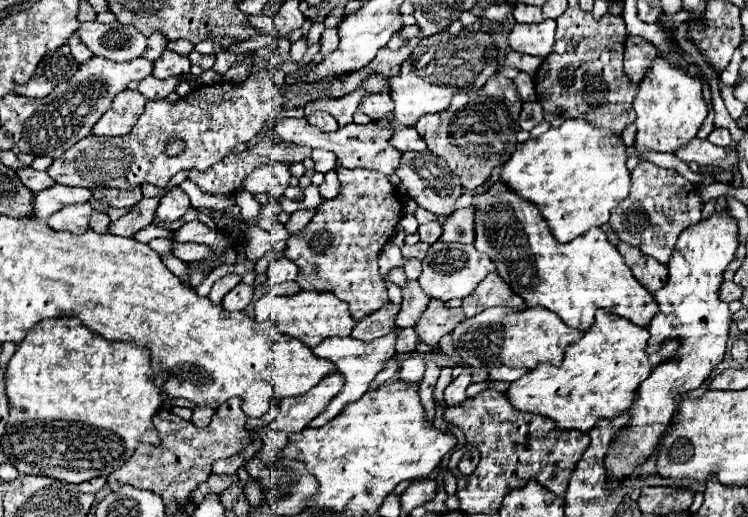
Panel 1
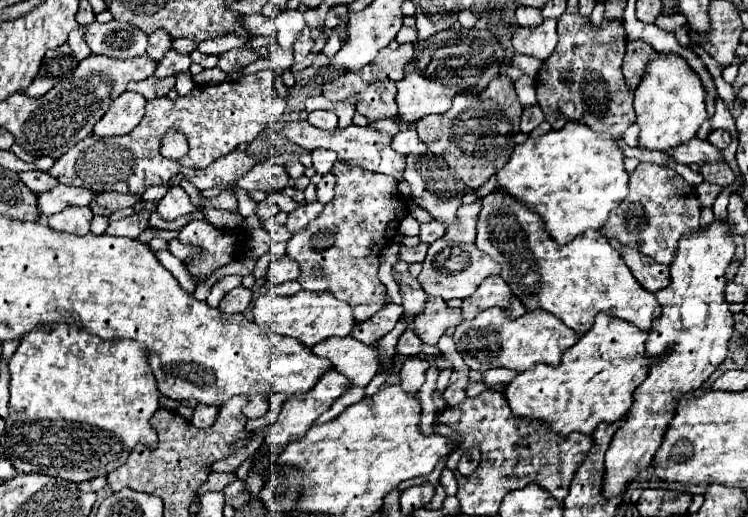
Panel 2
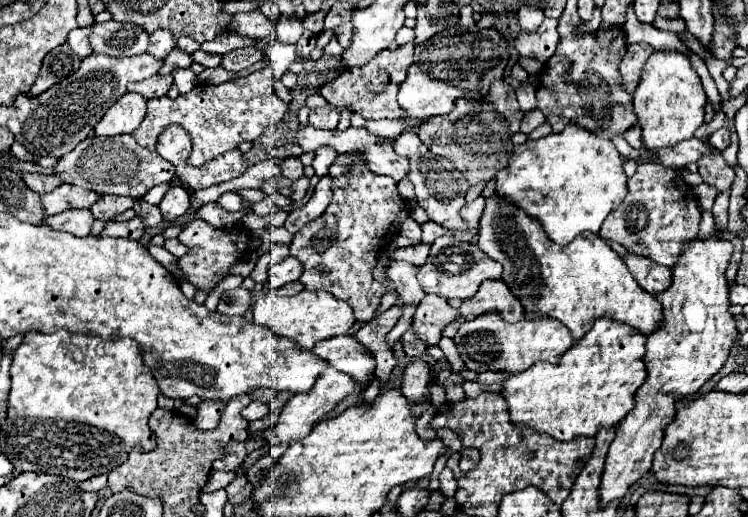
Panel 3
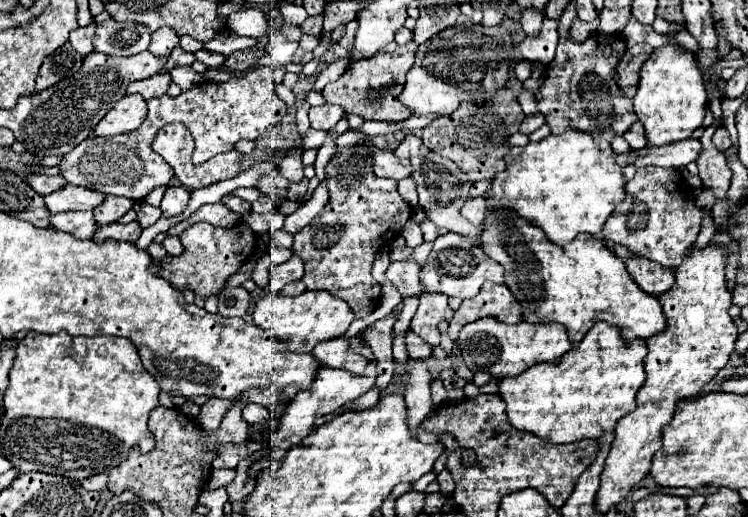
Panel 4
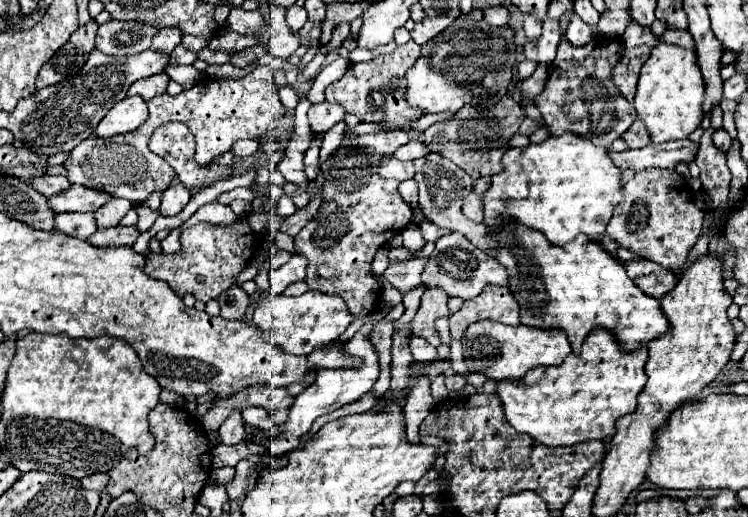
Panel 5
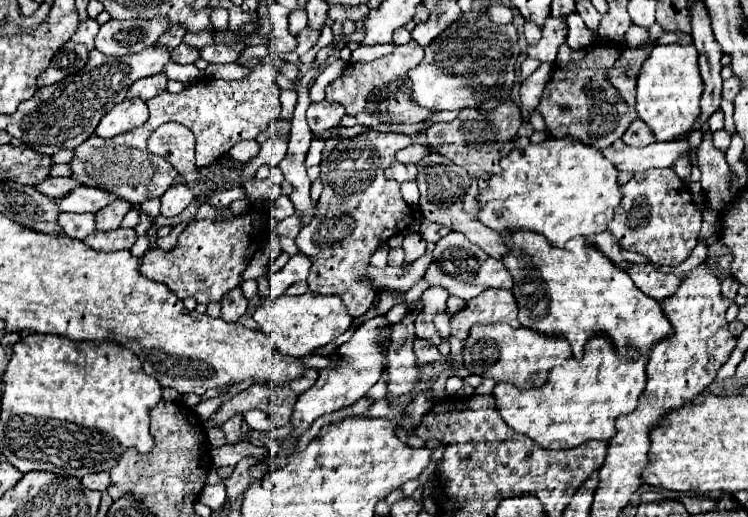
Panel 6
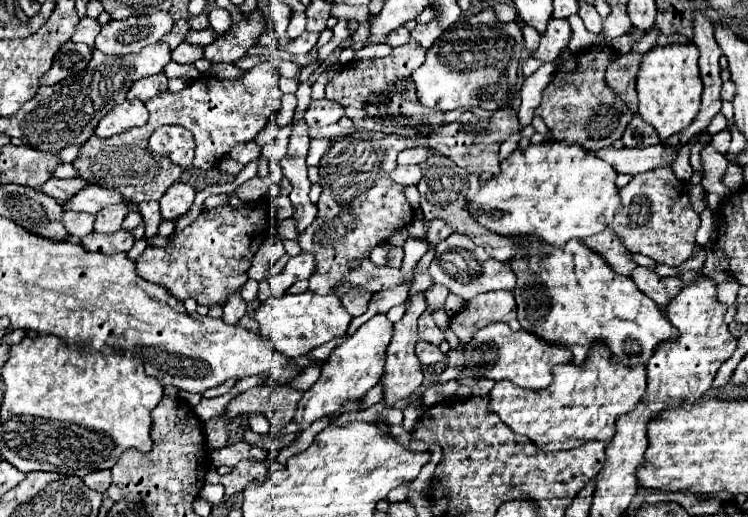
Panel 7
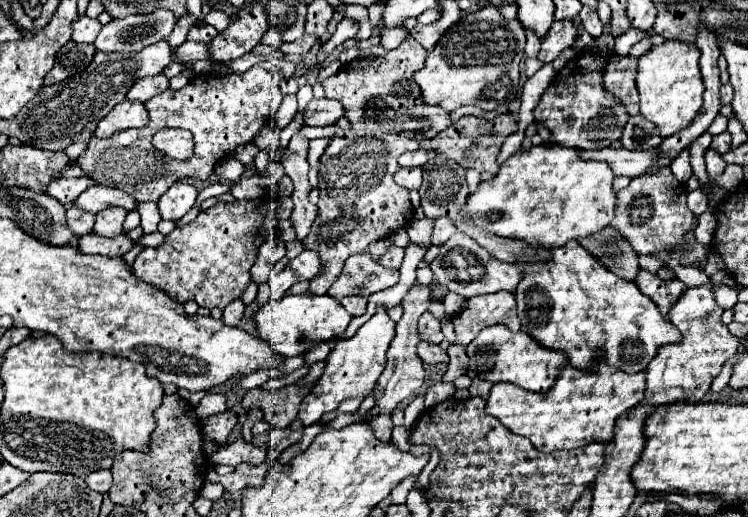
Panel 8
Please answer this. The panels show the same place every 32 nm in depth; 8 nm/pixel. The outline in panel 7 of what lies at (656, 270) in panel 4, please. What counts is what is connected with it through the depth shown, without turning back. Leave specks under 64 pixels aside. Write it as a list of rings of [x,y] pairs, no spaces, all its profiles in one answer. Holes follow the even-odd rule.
[[[638,266],[636,276],[632,276],[632,280],[636,282],[638,290],[642,290],[646,296],[650,296],[658,304],[658,308],[662,312],[666,312],[666,306],[670,304],[670,300],[684,286],[684,282],[678,276],[674,276],[674,278],[662,278],[656,272],[652,272],[648,268],[642,268],[642,266]]]

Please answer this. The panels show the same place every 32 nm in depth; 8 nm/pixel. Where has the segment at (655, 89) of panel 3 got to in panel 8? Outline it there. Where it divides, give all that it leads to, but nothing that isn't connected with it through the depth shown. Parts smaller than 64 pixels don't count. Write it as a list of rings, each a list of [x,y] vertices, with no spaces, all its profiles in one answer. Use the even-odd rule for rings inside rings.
[[[666,40],[660,46],[652,46],[638,60],[636,86],[640,92],[640,112],[646,120],[660,128],[664,138],[672,136],[672,132],[678,132],[680,128],[686,128],[704,102],[704,82],[698,60],[700,50],[694,44],[684,44],[678,40]]]

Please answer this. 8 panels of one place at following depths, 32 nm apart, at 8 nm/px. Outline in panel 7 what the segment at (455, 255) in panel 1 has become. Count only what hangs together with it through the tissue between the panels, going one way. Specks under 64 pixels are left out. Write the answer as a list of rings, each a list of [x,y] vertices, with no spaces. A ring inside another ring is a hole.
[[[452,234],[450,238],[446,238],[444,242],[436,246],[436,258],[430,264],[430,274],[432,274],[434,284],[446,286],[452,294],[462,296],[464,300],[470,300],[482,292],[514,290],[516,286],[516,274],[510,268],[510,264],[490,258],[484,248],[476,246],[464,234]]]

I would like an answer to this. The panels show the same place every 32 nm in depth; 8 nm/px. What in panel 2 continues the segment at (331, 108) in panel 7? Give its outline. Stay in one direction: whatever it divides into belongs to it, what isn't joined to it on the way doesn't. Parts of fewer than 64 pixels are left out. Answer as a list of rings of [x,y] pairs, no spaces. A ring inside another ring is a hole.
[[[316,110],[316,112],[310,112],[308,122],[316,128],[322,128],[322,130],[334,130],[338,126],[338,116],[334,112]]]

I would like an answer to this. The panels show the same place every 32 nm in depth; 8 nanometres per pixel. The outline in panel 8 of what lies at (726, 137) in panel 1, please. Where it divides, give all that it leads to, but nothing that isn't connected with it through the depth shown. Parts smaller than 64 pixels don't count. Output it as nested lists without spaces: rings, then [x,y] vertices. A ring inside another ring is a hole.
[[[722,132],[722,134],[714,136],[714,140],[712,140],[712,148],[714,148],[718,154],[728,152],[728,150],[730,150],[730,144],[732,144],[732,138],[730,138],[728,132]]]

